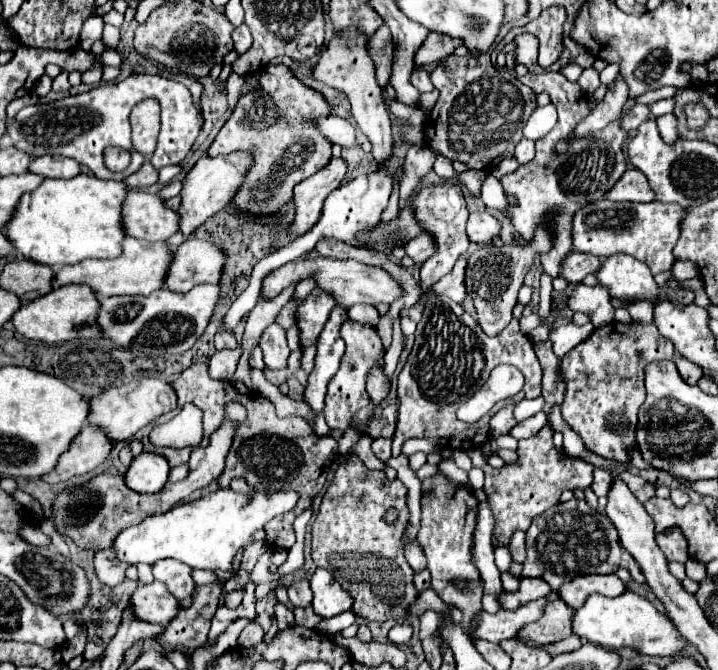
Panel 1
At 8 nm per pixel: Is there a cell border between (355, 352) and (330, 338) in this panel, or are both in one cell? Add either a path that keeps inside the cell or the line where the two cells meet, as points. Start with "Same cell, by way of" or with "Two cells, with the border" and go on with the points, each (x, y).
Two cells, with the border (325, 398), (327, 384), (337, 373), (337, 370), (339, 370), (341, 358), (345, 353), (346, 346), (341, 338), (340, 331), (343, 324), (350, 319)

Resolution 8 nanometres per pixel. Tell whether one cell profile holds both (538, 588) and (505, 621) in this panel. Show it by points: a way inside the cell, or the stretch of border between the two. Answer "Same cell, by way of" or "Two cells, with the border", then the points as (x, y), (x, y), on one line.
Two cells, with the border (502, 609), (516, 610), (525, 604), (533, 602), (533, 600), (548, 596), (552, 591)

